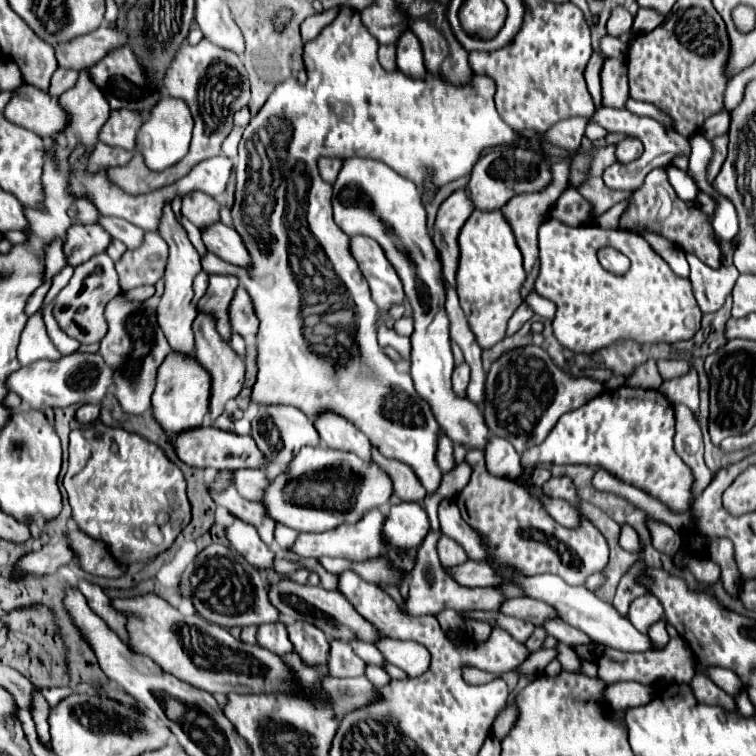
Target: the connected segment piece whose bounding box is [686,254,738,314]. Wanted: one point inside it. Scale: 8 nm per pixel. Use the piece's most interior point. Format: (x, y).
(711, 287)

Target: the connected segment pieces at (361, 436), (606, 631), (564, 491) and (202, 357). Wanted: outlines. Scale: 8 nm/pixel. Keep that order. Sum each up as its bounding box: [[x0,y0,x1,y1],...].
[[314,410,372,460],[498,570,654,652],[542,476,578,506],[194,314,244,424]]

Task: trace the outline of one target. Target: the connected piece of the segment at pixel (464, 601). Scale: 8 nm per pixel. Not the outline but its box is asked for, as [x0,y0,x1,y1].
[400,532,506,616]

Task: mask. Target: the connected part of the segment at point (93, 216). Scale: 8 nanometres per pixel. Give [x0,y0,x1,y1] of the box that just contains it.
[72,200,98,224]

